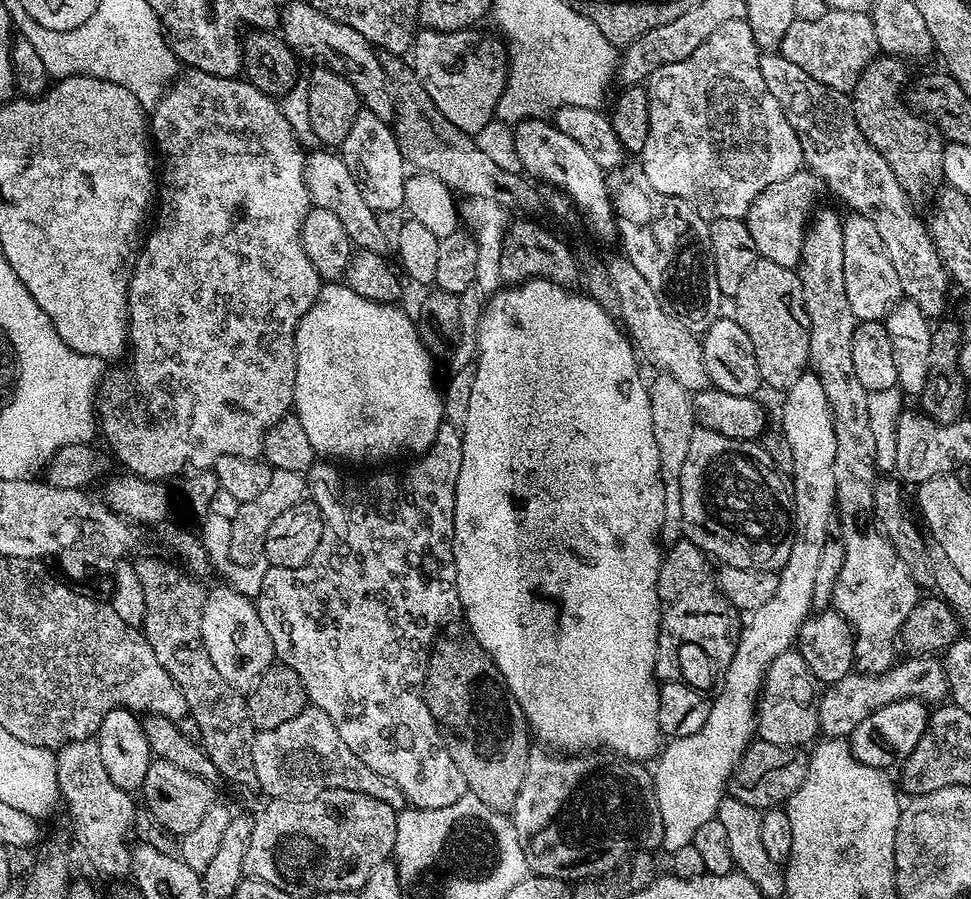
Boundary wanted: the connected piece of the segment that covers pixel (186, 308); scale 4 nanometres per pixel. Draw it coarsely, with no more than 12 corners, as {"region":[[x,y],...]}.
{"region":[[244,78],[150,112],[129,473],[257,459],[322,287],[305,149]]}

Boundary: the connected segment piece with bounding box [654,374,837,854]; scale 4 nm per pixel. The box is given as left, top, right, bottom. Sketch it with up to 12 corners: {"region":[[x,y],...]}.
{"region":[[819,376],[787,389],[790,558],[741,627],[702,730],[655,761],[668,854],[714,819],[799,641],[837,511]]}

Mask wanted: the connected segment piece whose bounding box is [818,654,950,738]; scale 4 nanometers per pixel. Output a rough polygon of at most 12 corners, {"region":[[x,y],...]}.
{"region":[[916,654],[853,671],[818,700],[820,732],[848,738],[899,700],[943,701],[943,659]]}

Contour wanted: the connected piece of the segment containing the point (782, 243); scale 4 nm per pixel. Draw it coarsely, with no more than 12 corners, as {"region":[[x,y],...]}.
{"region":[[801,170],[756,195],[759,259],[799,265],[822,181]]}

